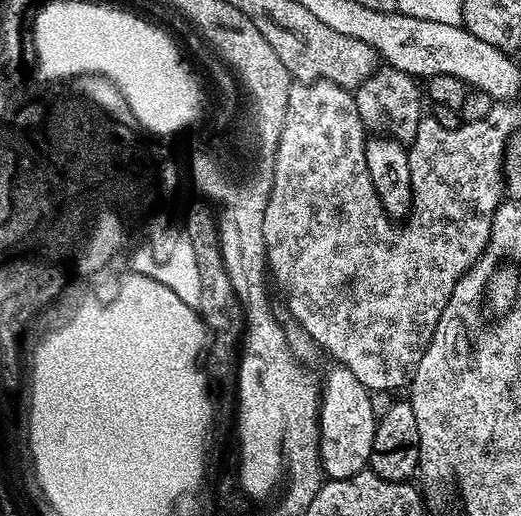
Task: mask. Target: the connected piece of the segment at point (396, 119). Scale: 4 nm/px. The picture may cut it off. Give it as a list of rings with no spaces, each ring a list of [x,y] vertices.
[[[389,64],[375,70],[372,76],[368,76],[368,80],[364,80],[353,91],[363,127],[375,135],[395,138],[403,144],[413,142],[416,128],[424,117],[424,90],[418,86],[421,86],[419,79],[404,71],[395,70]]]

